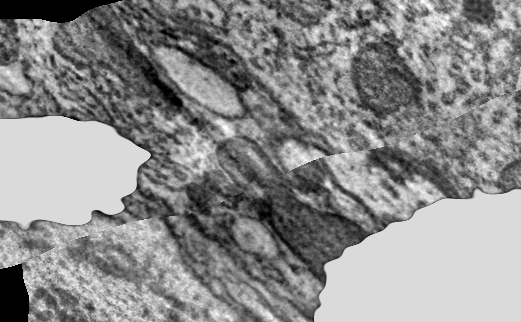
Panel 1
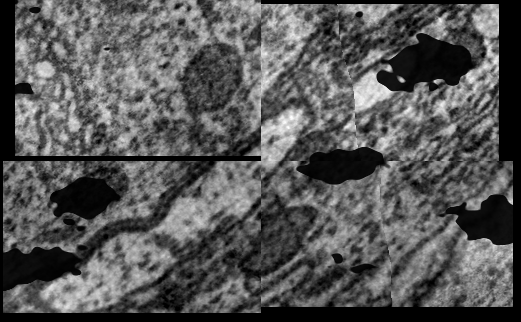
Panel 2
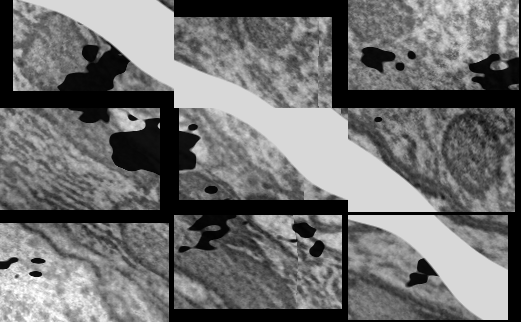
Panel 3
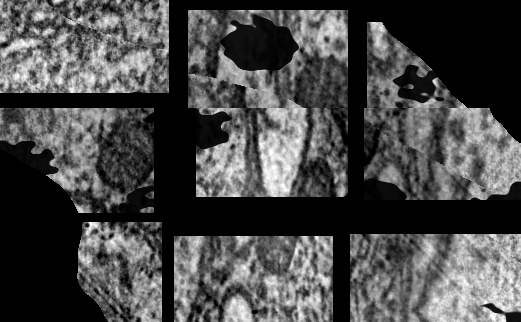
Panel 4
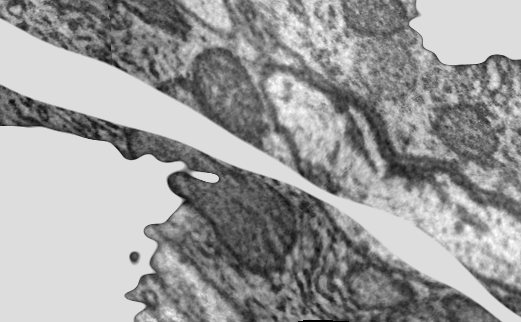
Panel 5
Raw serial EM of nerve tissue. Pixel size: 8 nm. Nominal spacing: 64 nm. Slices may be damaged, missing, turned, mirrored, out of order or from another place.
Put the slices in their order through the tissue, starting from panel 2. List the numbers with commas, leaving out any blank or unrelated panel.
2, 4, 1, 5, 3

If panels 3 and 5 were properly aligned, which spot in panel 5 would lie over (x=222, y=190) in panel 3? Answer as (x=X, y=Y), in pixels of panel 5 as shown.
(x=245, y=75)

